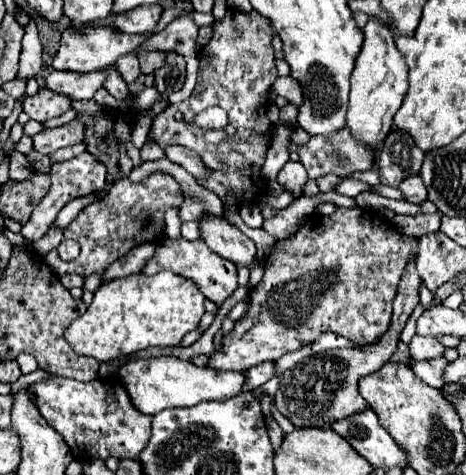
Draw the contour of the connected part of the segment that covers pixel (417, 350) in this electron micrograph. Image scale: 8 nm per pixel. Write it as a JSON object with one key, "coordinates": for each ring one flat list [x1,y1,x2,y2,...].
{"coordinates":[[415,334,413,340,411,340,411,344,409,344,409,350,411,350,411,356,415,356,417,360,421,360,421,358,443,356,445,348,433,336,419,336,419,334]]}

